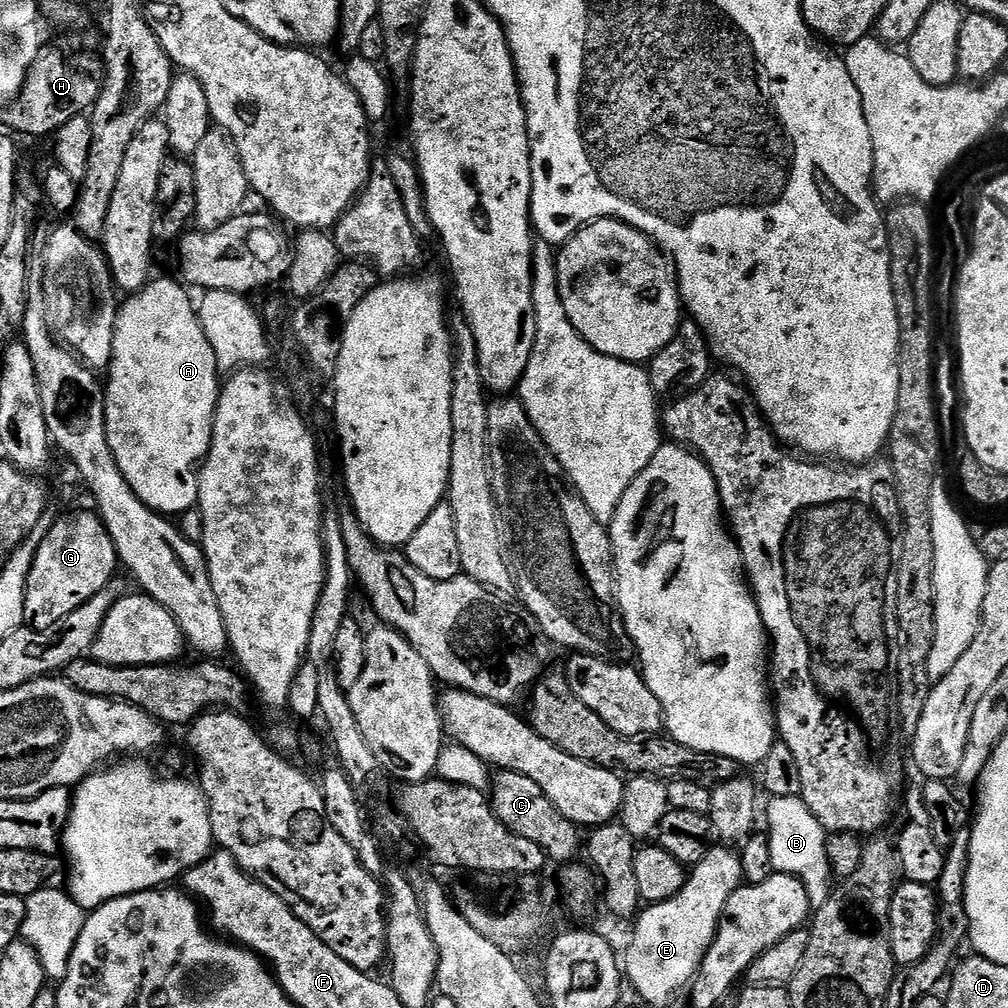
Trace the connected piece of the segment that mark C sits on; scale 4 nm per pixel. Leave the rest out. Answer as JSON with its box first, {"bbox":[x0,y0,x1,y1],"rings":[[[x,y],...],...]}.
{"bbox":[490,771,582,864],"rings":[[[497,771],[490,782],[490,803],[495,816],[508,830],[538,843],[551,861],[565,864],[577,859],[578,848],[582,846],[579,827],[566,819],[530,778],[517,772]]]}

